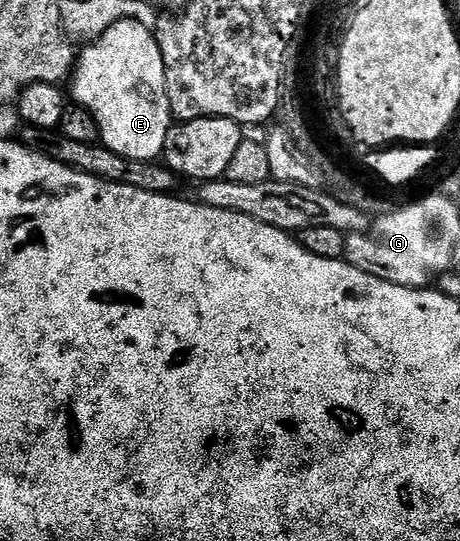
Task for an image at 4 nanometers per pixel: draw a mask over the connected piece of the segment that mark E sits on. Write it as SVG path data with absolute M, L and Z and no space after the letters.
M136 20L116 21L99 39L81 48L72 72L73 83L73 102L92 113L102 146L112 149L112 153L120 153L120 157L136 161L154 161L161 156L172 126L172 116L164 81L164 57L153 30Z

